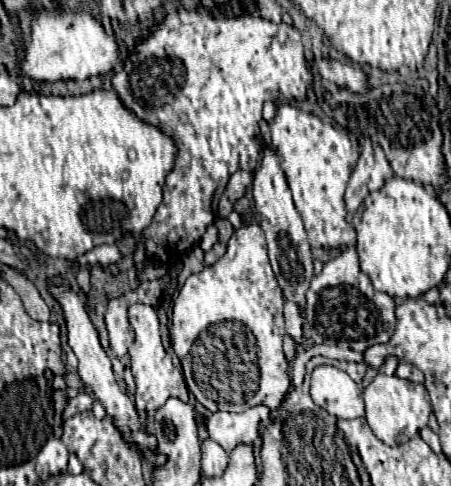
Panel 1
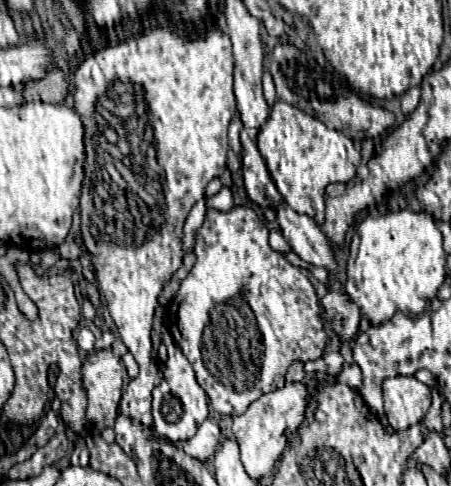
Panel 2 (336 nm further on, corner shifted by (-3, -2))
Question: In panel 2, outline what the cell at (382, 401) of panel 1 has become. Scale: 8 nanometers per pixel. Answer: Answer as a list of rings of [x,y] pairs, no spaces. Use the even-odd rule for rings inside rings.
[[[395,376],[383,382],[383,398],[387,420],[399,432],[425,416],[431,404],[431,390],[415,376]]]

